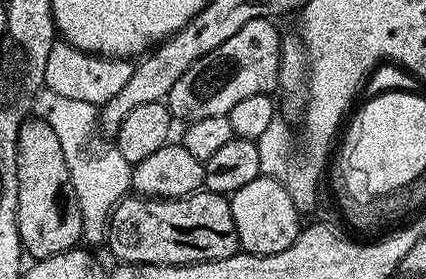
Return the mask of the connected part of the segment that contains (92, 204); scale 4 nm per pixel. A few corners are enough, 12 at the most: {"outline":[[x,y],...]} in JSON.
{"outline":[[47,88],[35,117],[62,144],[83,241],[108,237],[133,163],[98,139],[98,108]]}

